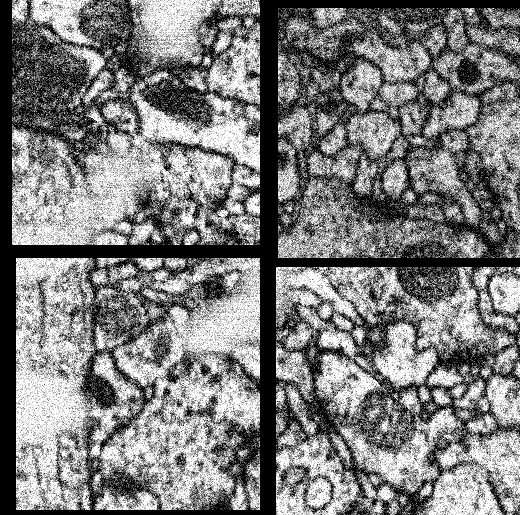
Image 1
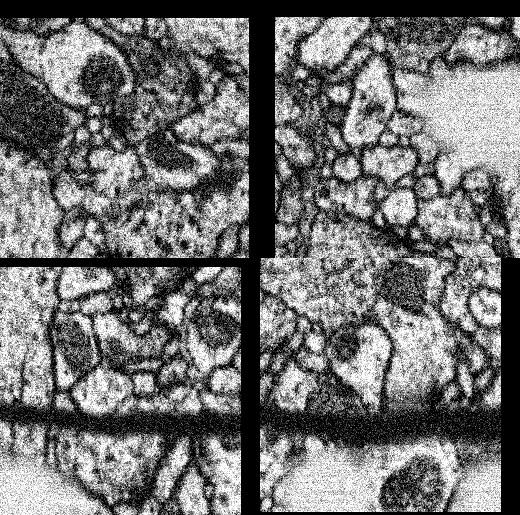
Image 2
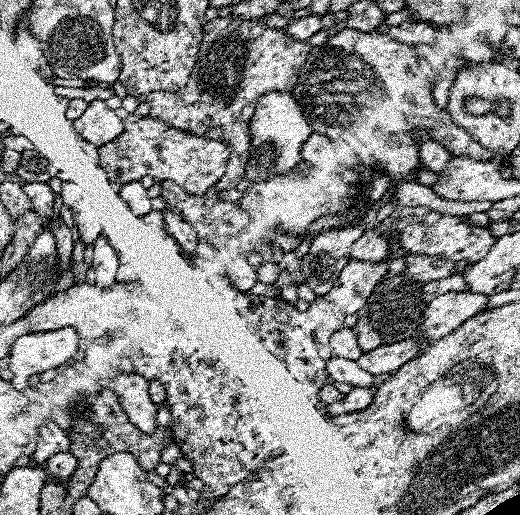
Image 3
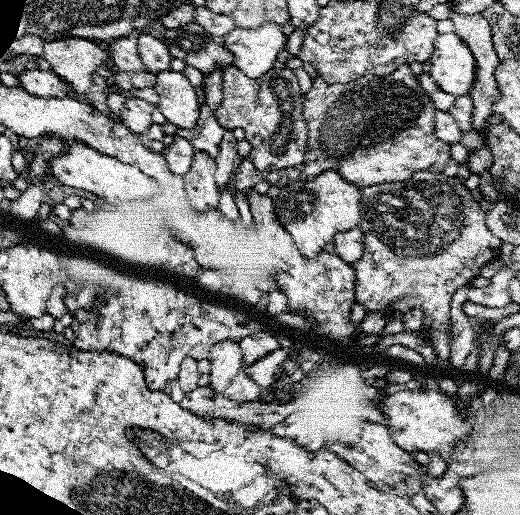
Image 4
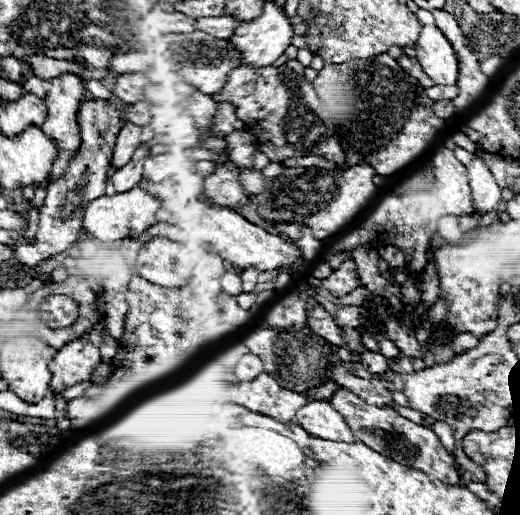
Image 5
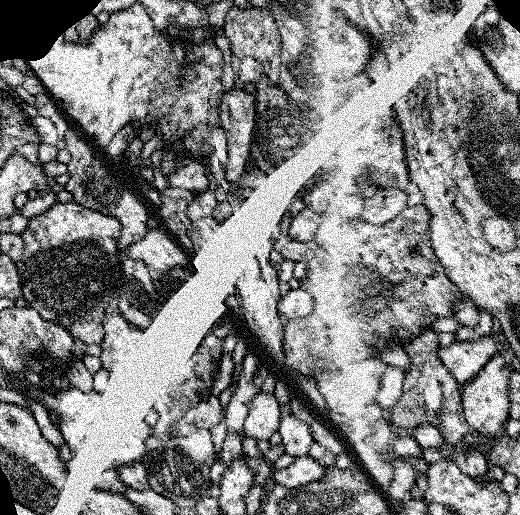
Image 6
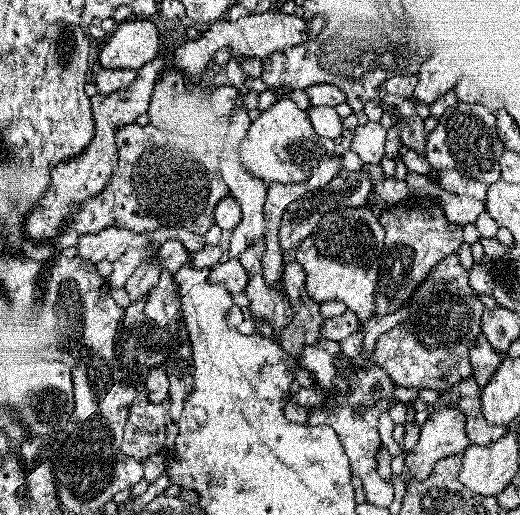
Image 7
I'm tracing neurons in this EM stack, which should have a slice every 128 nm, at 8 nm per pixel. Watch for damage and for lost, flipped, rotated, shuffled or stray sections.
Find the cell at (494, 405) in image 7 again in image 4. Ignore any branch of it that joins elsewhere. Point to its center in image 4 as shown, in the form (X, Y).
(453, 66)

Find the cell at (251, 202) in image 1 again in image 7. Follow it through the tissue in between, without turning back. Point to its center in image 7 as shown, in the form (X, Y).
(228, 214)

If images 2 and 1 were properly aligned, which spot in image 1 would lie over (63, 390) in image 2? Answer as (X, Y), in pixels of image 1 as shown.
(110, 359)

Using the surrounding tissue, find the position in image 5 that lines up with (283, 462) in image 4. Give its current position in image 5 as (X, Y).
(320, 447)

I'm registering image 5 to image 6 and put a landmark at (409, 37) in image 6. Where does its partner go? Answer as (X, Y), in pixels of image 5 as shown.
(301, 483)

